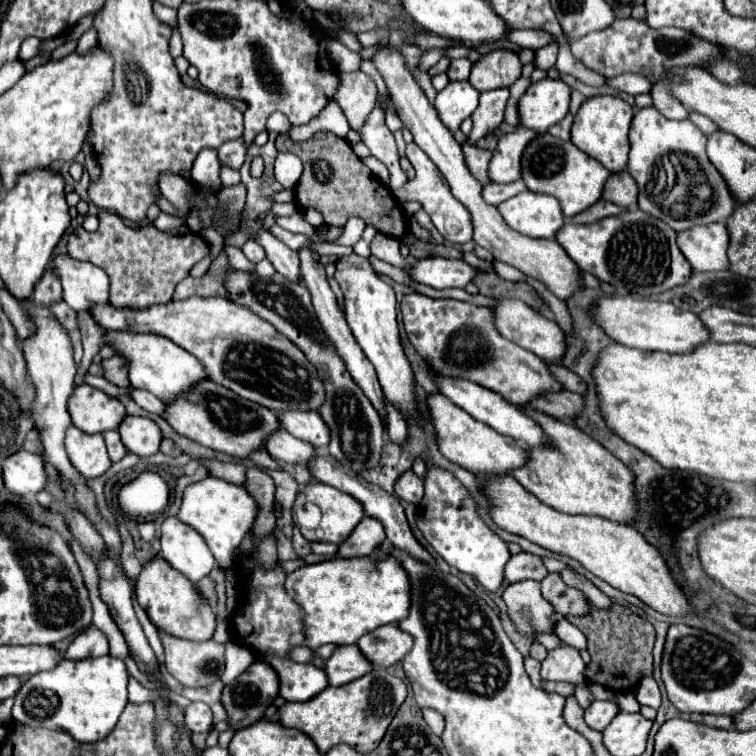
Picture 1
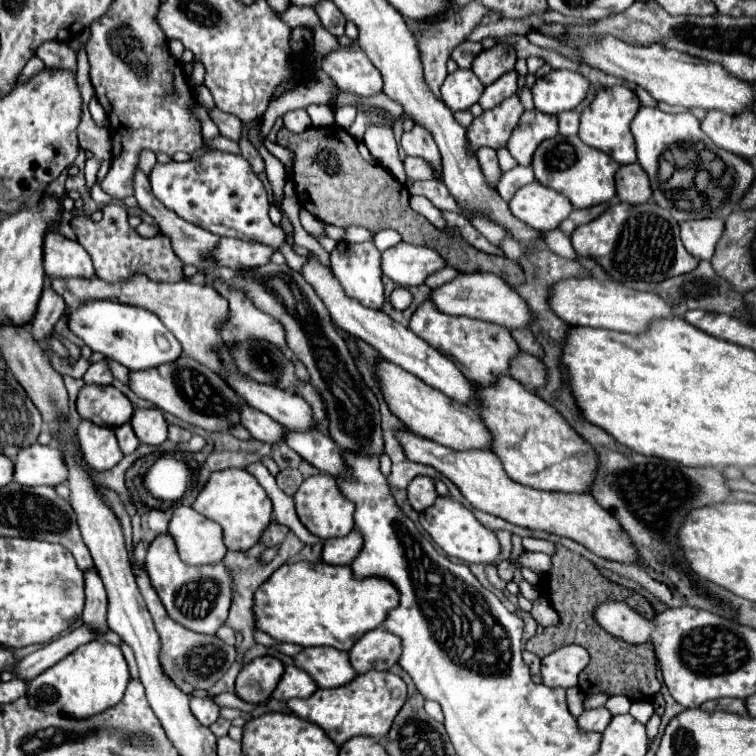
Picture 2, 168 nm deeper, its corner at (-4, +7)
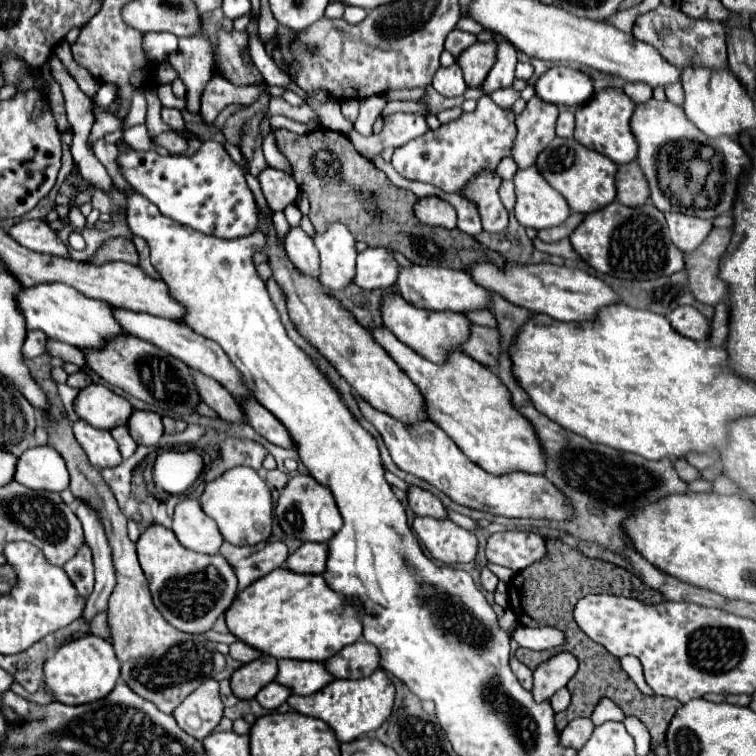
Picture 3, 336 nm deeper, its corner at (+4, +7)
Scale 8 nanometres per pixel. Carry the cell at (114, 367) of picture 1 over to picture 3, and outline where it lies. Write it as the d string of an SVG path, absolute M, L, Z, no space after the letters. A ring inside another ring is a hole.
M75 372L75 374L71 374L71 376L67 378L67 386L77 388L77 390L87 388L89 384L91 384L91 378L89 378L85 372Z

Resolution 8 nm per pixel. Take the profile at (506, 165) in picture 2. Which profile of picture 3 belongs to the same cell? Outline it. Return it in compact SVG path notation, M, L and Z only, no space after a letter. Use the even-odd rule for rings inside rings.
M507 156L507 158L503 158L501 162L499 162L499 166L497 166L497 170L495 170L503 180L511 180L513 176L515 176L515 172L517 172L517 164L515 164L515 160L511 160L511 156Z

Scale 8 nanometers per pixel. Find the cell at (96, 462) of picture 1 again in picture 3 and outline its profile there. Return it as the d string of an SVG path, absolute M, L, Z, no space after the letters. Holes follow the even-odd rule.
M77 420L73 424L73 434L95 468L101 470L101 468L109 468L109 466L113 468L113 466L121 464L123 458L119 454L117 442L109 430L99 430L99 428L93 428L91 424L87 424L85 420Z

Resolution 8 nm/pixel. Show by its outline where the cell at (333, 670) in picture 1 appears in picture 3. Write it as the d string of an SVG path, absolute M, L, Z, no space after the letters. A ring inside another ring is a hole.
M279 660L279 674L275 680L291 688L293 694L309 696L327 686L333 680L333 676L323 668L321 662Z

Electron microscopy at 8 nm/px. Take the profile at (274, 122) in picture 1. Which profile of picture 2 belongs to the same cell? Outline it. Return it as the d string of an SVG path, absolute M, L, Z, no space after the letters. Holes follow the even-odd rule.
M297 108L297 110L289 112L289 114L283 114L283 122L291 132L303 132L303 130L307 130L311 126L311 118L303 108Z

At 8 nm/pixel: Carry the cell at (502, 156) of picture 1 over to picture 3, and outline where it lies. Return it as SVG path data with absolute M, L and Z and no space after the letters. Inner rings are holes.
M533 96L527 102L527 108L517 116L517 138L513 144L511 156L519 164L519 168L529 168L535 164L539 152L551 144L555 138L555 122L559 116L559 108L555 104L547 104Z

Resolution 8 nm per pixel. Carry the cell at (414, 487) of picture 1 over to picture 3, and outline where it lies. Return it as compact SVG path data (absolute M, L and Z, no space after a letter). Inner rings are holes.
M411 486L407 492L409 498L409 506L417 516L431 516L431 518L447 518L447 510L441 504L439 498L435 498L431 492Z

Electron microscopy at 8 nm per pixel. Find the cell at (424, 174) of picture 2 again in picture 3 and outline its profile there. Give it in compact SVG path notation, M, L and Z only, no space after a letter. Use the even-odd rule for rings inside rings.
M489 96L477 102L477 110L461 114L449 124L441 124L437 130L429 130L423 136L397 148L393 154L393 168L407 180L425 182L441 188L443 192L461 192L483 170L495 170L499 160L511 154L513 140L517 136L513 110L499 108Z

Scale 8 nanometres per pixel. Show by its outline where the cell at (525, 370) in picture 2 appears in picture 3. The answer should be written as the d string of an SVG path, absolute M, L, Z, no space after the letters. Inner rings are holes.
M471 324L469 338L461 344L461 350L481 364L495 366L499 356L499 332L495 328Z

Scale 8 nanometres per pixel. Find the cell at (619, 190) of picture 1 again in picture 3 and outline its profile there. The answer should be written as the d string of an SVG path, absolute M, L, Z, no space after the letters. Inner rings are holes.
M637 162L619 166L617 200L625 206L643 206L649 200L649 184Z

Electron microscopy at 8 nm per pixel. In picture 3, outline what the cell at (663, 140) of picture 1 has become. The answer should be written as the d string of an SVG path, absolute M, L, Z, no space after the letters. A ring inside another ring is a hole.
M655 98L637 104L631 128L639 142L637 162L649 180L651 200L661 212L681 212L713 220L731 210L737 178L751 164L751 158L737 140L729 136L703 136L703 132L687 120L681 106Z

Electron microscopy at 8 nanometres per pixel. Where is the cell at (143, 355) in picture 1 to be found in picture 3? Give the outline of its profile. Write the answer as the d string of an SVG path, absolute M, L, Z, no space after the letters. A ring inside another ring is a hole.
M37 284L35 288L21 288L17 294L17 308L27 322L27 330L43 330L49 338L67 342L75 348L101 348L111 336L125 334L113 318L107 302L87 298L67 284Z

